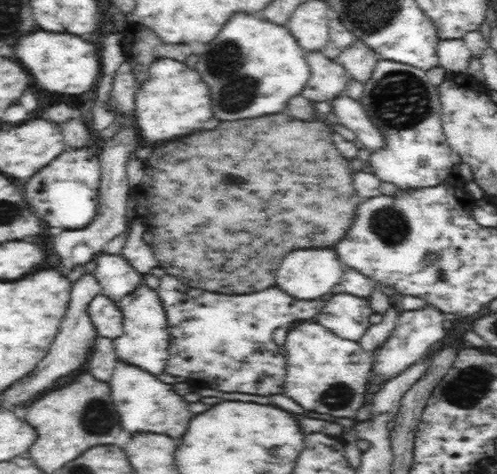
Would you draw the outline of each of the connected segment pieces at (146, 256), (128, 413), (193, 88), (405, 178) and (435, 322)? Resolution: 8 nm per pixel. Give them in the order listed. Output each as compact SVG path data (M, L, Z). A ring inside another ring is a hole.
M136 215L132 219L130 231L120 252L132 263L132 267L143 275L158 266L158 259L154 257L154 251L150 249L150 243L142 239L142 234L147 230L148 227L143 218Z
M116 360L112 378L109 380L111 397L114 406L118 410L120 425L127 434L132 432L152 432L153 434L166 434L175 440L180 440L186 434L186 426L192 418L188 404L182 400L171 384L160 381L154 373L146 372L146 369L137 368L132 364L125 364Z
M171 58L154 59L147 68L136 94L135 116L144 140L168 140L186 136L204 126L214 114L210 114L210 94L207 84L192 66Z
M380 59L371 78L364 82L364 92L358 101L374 125L384 133L384 148L371 149L369 156L373 173L380 180L406 190L465 182L459 173L462 159L446 140L438 90L429 80L427 71L402 62Z
M428 304L415 310L401 312L390 338L374 352L374 358L378 356L378 364L374 368L374 378L372 378L370 390L378 392L378 386L384 380L392 380L392 376L397 377L403 370L424 358L432 345L440 343L448 334L447 329L444 328L444 320L445 313Z

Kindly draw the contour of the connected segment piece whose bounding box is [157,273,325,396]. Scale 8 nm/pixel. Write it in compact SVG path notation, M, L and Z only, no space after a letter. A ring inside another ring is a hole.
M168 273L159 278L157 291L166 311L170 335L169 360L164 372L170 376L192 376L200 384L208 380L206 388L220 386L220 390L244 390L258 396L284 392L280 388L284 386L282 378L286 378L286 359L272 342L274 330L294 321L312 320L325 305L320 298L296 298L276 284L261 291L228 296L192 288Z

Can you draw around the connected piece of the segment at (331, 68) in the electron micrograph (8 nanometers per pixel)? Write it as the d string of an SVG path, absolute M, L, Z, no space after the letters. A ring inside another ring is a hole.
M323 50L305 51L305 57L310 67L310 78L301 92L302 96L314 102L330 102L344 92L350 76L342 63L328 57Z

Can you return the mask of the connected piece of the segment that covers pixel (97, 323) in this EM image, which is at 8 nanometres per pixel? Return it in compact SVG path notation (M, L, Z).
M102 293L88 303L87 313L98 335L115 339L123 333L120 306Z

